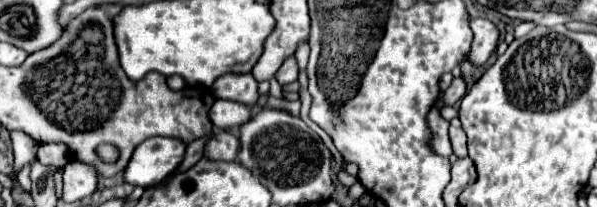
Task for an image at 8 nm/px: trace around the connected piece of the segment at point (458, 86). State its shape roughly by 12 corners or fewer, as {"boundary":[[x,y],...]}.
{"boundary":[[453,79],[443,93],[445,105],[455,105],[465,95],[465,81]]}

